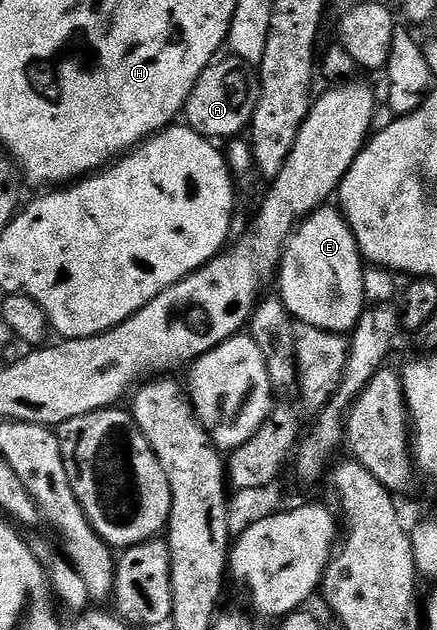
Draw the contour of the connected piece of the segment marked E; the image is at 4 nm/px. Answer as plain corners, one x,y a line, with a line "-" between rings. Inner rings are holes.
323,206
311,212
286,241
282,252
282,262
276,273
277,291
282,297
284,306
290,311
295,321
316,326
325,332
349,334
358,325
368,301
364,294
364,257
358,250
358,243
348,226
346,217
337,207

